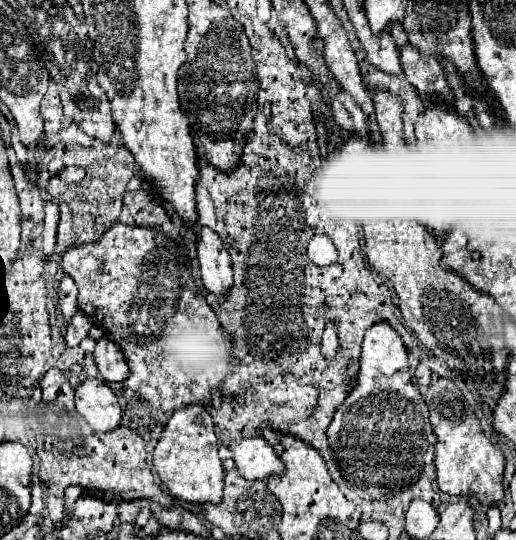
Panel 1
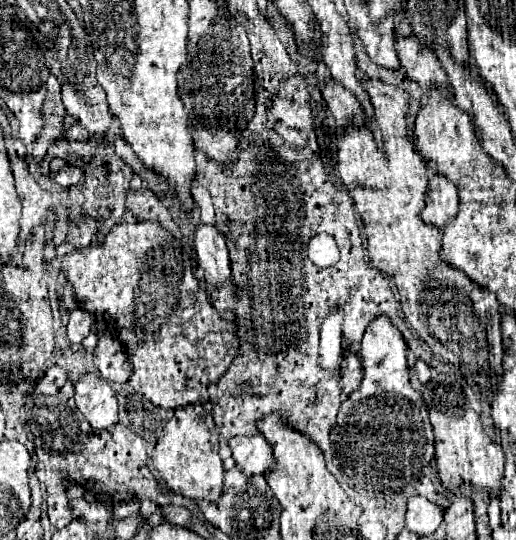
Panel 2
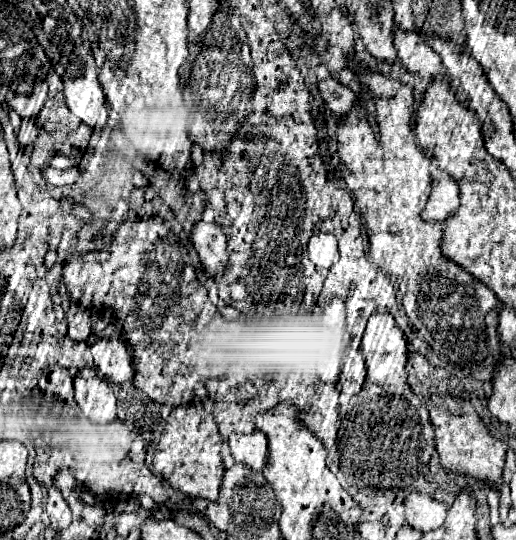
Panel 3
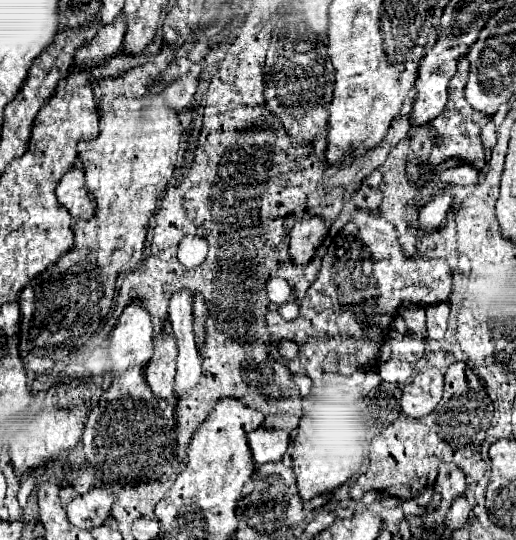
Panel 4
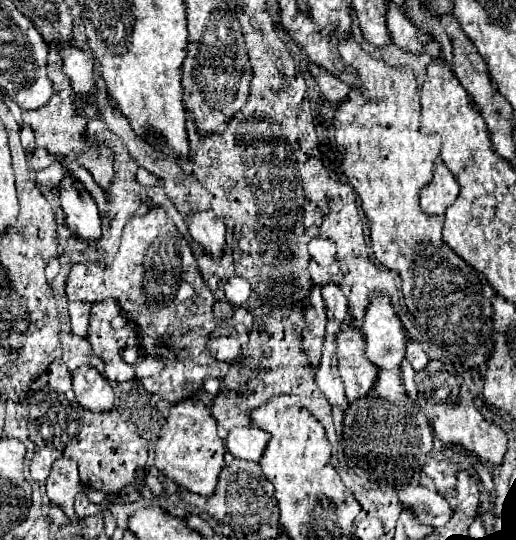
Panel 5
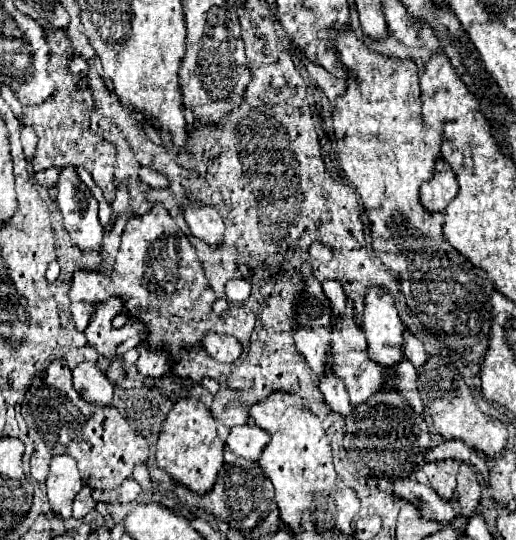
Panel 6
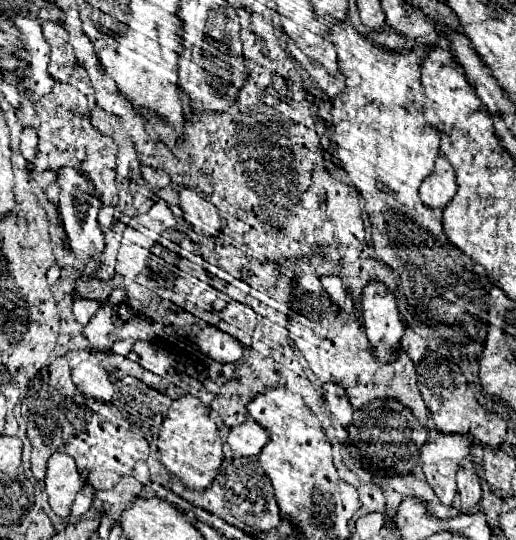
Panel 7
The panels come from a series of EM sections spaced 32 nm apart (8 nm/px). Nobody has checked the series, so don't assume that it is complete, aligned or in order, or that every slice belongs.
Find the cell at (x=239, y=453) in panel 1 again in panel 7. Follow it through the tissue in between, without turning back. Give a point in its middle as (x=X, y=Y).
(x=248, y=439)

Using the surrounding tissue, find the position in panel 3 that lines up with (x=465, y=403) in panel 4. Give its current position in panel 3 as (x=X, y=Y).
(x=50, y=403)

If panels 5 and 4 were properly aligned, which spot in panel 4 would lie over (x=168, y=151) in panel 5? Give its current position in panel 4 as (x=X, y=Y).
(x=347, y=151)

